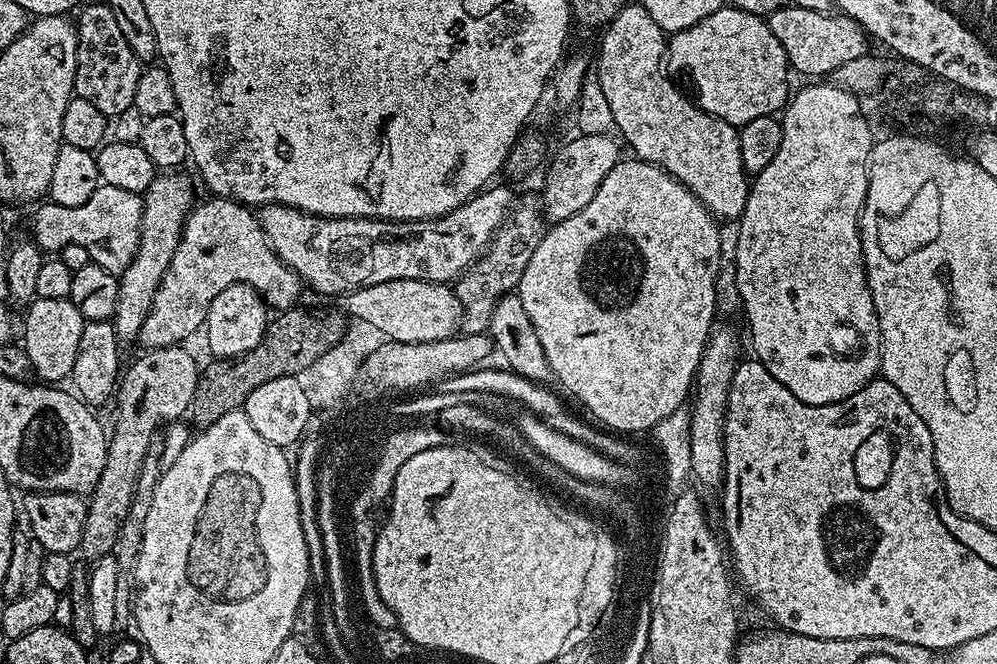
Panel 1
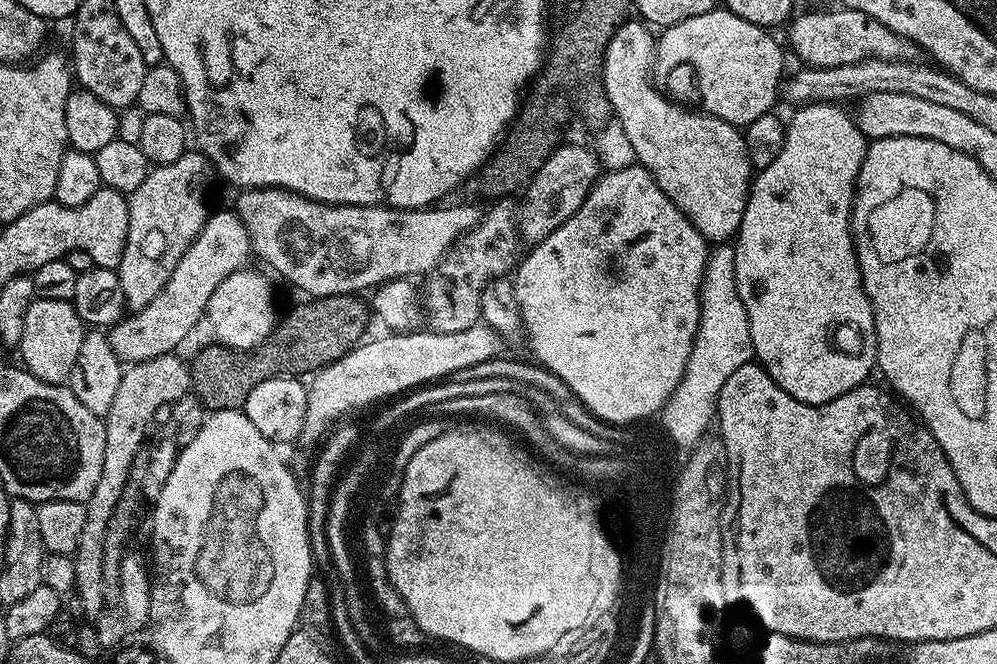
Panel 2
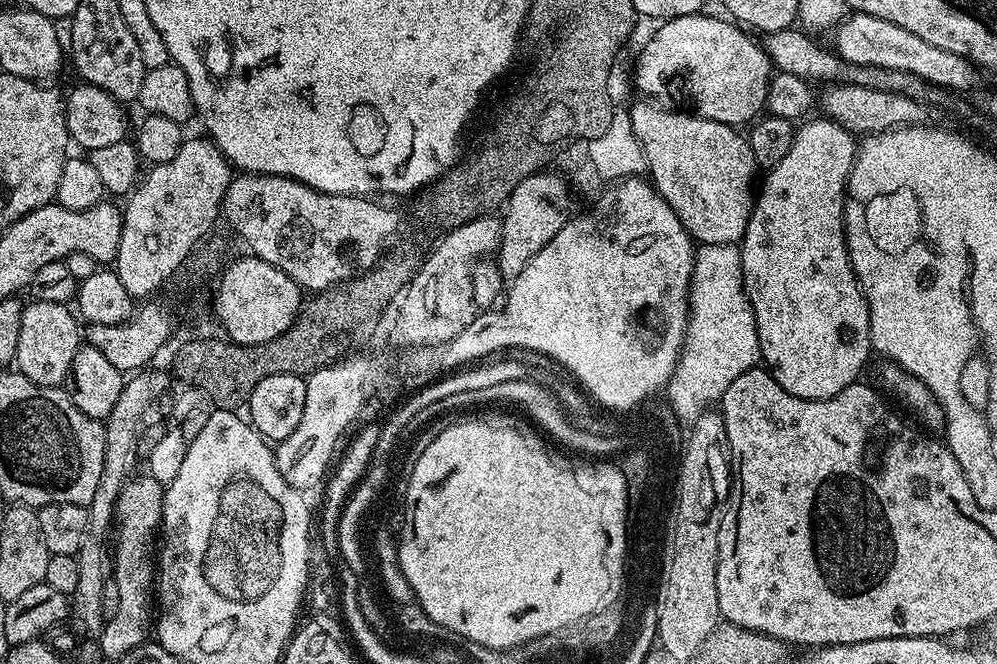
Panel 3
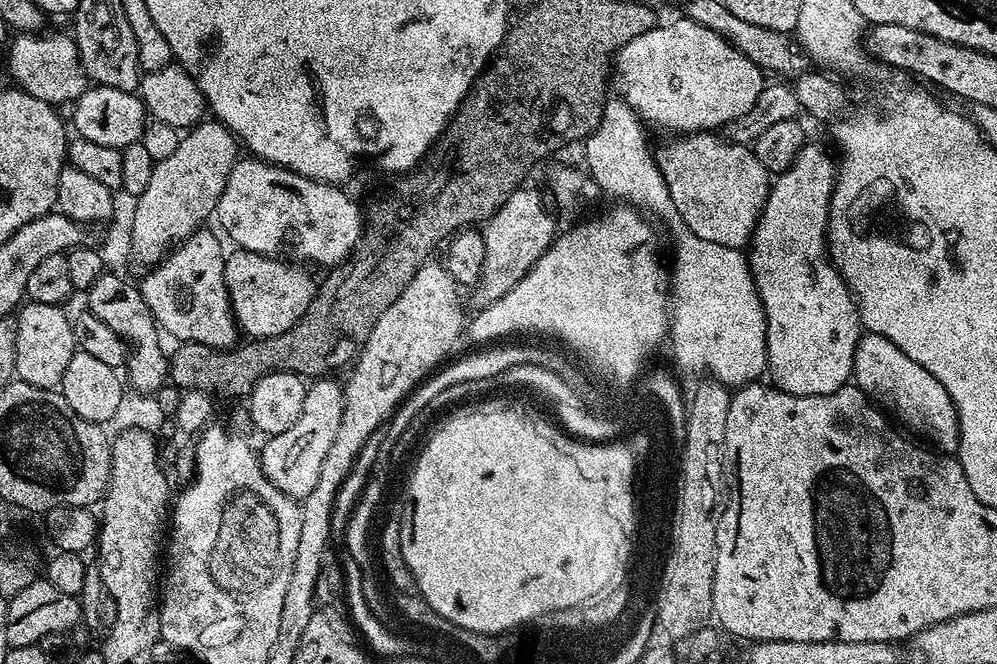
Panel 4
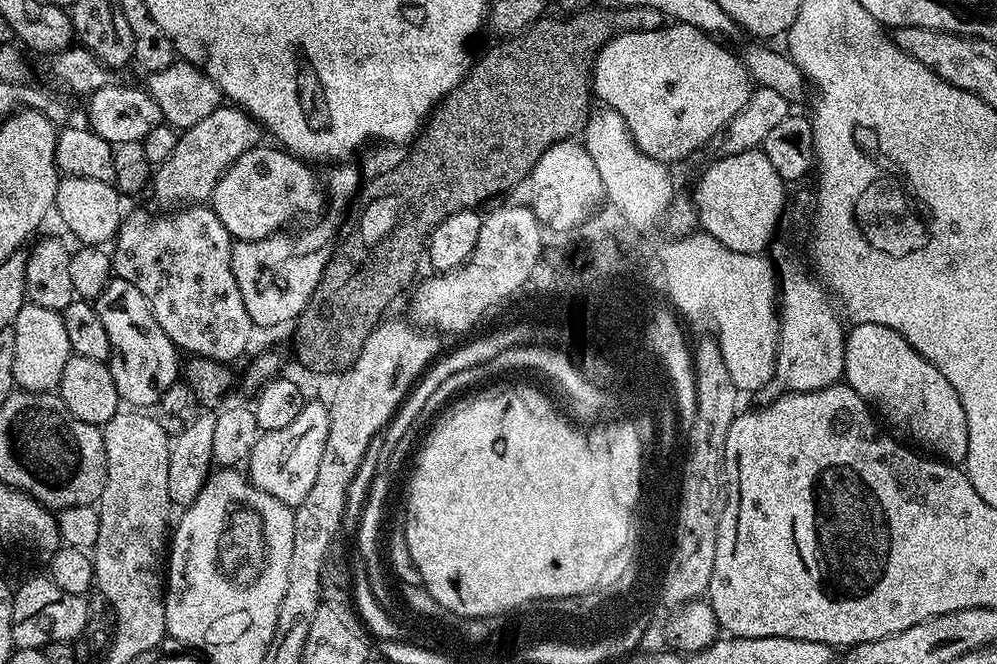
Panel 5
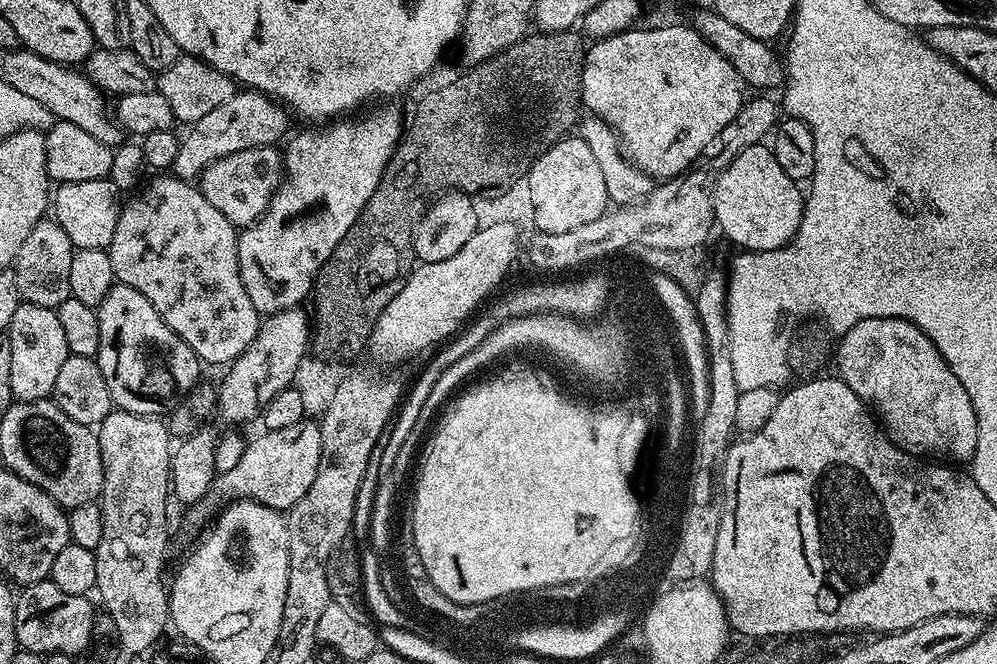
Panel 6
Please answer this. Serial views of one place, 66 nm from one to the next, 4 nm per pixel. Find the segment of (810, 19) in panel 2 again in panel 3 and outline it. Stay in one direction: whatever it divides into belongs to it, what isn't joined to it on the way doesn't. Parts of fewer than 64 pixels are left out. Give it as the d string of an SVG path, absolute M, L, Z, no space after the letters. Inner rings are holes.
M852 12L845 15L835 29L834 35L834 51L846 62L878 66L886 70L906 70L906 74L918 74L918 78L935 85L936 88L947 88L958 94L968 94L978 75L976 65L971 64L966 58L950 54L950 50L930 46L930 42L918 38L918 34L910 34L910 30L894 26L894 22L886 22L886 18L874 18L874 14Z

